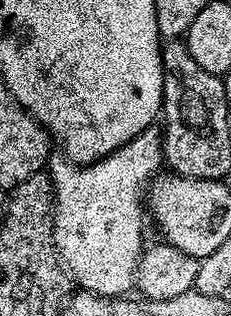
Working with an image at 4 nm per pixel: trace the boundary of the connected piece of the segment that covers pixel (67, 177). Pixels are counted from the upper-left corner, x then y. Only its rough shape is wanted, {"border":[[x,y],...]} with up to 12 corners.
{"border":[[150,124],[94,164],[51,149],[54,245],[81,290],[129,295],[145,194]]}

